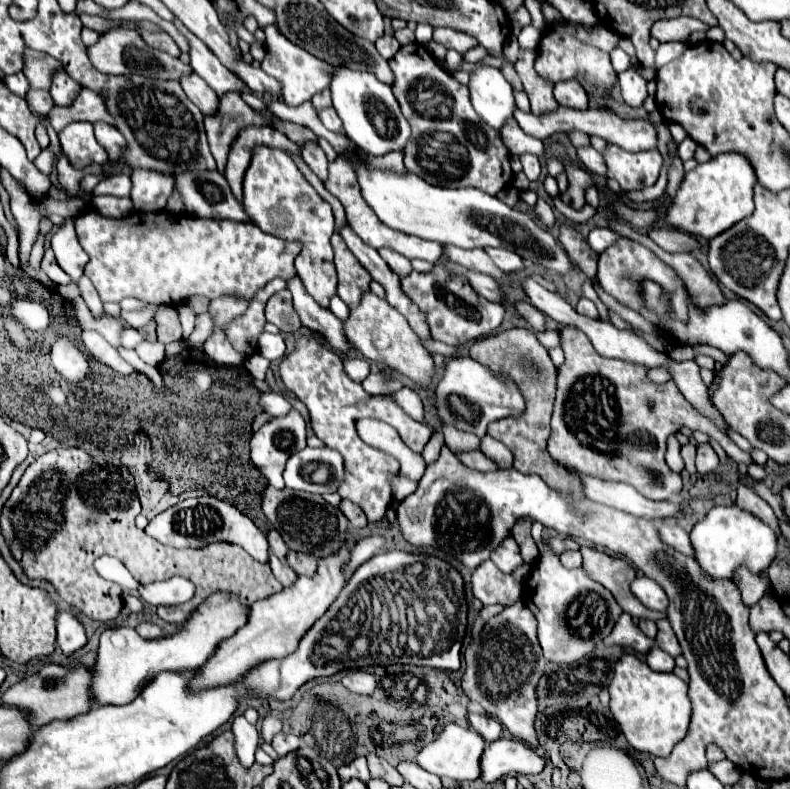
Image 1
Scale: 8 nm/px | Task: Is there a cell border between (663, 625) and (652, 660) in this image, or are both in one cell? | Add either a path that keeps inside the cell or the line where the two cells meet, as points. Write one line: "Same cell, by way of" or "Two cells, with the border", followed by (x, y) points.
Two cells, with the border (655, 645), (658, 646), (658, 648), (664, 650), (664, 652), (670, 654), (672, 658), (675, 658)

